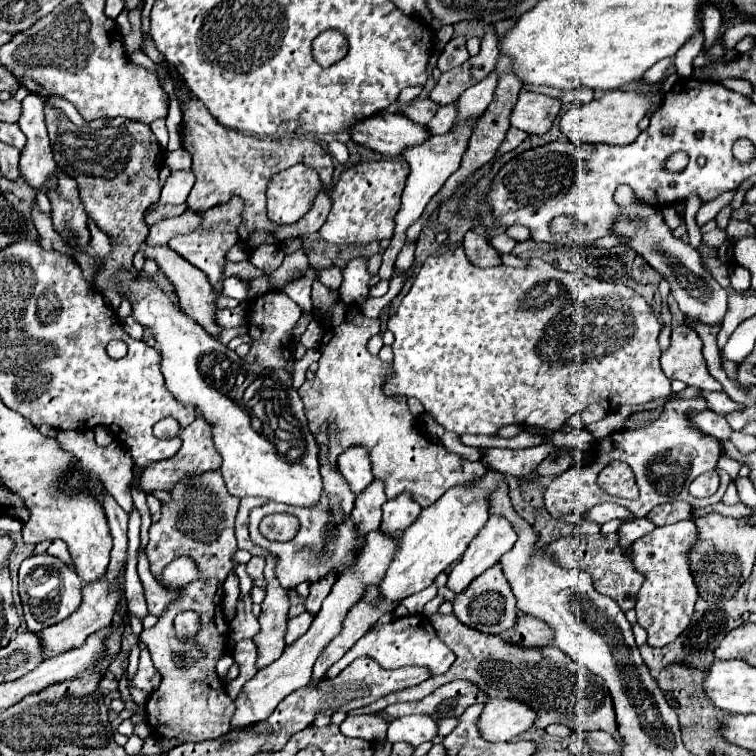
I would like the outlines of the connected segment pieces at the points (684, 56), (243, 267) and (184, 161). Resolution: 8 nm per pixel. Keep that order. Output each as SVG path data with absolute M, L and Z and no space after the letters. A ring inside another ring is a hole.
M695 34L678 50L674 60L677 73L681 77L689 77L693 71L692 62L699 55L704 44L704 34Z
M244 260L244 262L238 262L238 264L234 264L234 262L228 262L226 264L226 268L224 268L224 278L228 278L228 276L238 276L238 278L258 278L258 276L262 276L264 272L258 272L258 268L254 268L252 266L252 262L250 260Z
M178 148L178 150L174 150L174 152L164 152L164 164L170 168L170 172L190 170L190 168L192 168L190 154L188 154L184 148Z

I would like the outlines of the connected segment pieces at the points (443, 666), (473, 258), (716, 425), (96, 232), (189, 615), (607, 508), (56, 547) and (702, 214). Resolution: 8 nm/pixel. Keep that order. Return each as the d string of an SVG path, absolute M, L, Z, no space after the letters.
M410 614L406 618L394 618L392 622L384 624L378 630L368 630L338 662L334 662L334 666L328 668L326 678L336 678L348 664L352 664L352 660L360 658L360 656L368 656L372 660L376 660L382 668L400 668L400 666L424 666L432 676L438 676L442 672L446 672L450 668L450 664L454 662L454 654L450 648L446 648L442 644L442 640L438 640L438 634L434 632L430 620L422 614Z
M474 230L466 232L466 236L462 240L462 248L464 248L470 264L474 264L476 268L488 268L488 266L500 264L500 258L498 258L500 254L488 244L486 238L478 236Z
M706 410L706 412L700 412L698 416L694 416L694 424L698 424L700 430L704 430L706 434L716 436L718 440L728 440L730 434L734 432L730 428L730 424L726 422L726 418L712 412L712 410Z
M88 220L88 228L90 228L90 234L92 234L92 240L90 240L92 252L104 262L110 254L110 240L106 240L106 234L94 224L94 220Z
M182 612L182 614L178 614L176 620L174 620L174 628L176 628L178 636L196 636L198 628L202 628L198 612Z
M602 502L602 504L596 504L596 506L586 514L586 520L598 522L598 524L604 524L604 522L614 520L614 518L622 518L622 520L630 522L630 520L634 520L634 514L632 514L630 510L626 510L624 506L614 504L614 502Z
M54 540L46 552L52 554L52 556L56 556L56 558L60 558L60 560L64 560L66 564L70 564L70 566L74 568L74 562L72 562L72 556L70 556L70 552L68 552L66 542L62 542L62 540Z
M737 190L723 193L718 198L703 203L696 214L696 222L701 227L706 222L716 218L718 213L727 205L729 205Z

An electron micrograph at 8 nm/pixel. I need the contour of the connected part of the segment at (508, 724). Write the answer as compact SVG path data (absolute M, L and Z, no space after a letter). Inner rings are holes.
M490 700L478 720L478 728L490 742L510 742L532 728L536 716L522 700Z

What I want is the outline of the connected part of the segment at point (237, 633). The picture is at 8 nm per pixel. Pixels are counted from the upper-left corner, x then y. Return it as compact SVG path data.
M250 596L246 600L238 600L238 614L234 616L234 620L230 622L230 638L234 642L244 640L244 638L252 638L260 632L260 624L258 618L252 614L252 600Z

